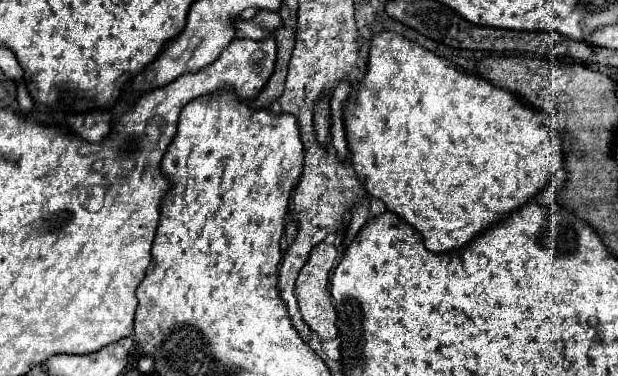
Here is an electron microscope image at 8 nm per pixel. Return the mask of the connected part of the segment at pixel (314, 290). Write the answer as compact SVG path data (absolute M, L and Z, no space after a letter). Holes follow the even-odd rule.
M319 242L307 264L301 268L299 272L299 278L297 278L297 284L295 284L295 296L299 296L299 312L303 316L303 320L319 334L319 338L335 338L339 334L337 330L337 316L335 316L335 308L331 304L331 294L327 290L327 284L329 284L329 270L335 266L339 258L339 252L333 244L325 244L325 242ZM303 300L303 302L301 302Z

